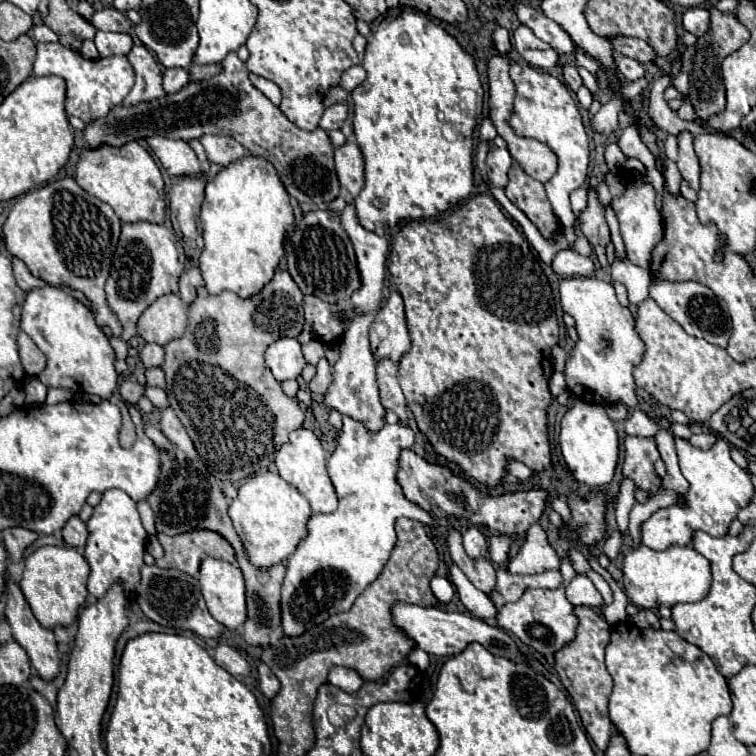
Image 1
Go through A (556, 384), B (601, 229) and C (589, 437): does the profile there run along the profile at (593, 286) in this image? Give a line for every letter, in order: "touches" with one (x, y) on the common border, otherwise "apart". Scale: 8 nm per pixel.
A: touches (565, 381)
B: apart
C: touches (591, 402)

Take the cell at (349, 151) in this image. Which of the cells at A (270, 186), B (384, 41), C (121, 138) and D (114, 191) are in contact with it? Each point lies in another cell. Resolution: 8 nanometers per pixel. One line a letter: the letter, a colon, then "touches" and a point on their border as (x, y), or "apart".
A: apart
B: touches (363, 169)
C: touches (336, 171)
D: apart

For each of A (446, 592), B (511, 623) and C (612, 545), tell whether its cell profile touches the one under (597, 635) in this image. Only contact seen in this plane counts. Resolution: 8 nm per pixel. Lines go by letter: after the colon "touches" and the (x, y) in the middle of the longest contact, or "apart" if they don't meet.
A: apart
B: touches (575, 634)
C: apart

